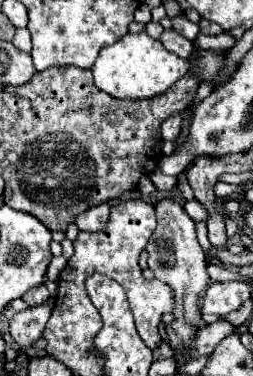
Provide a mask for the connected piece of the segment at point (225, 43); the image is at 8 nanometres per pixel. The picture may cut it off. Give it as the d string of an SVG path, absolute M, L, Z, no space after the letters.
M220 33L220 35L212 35L212 37L208 37L208 35L198 35L196 37L196 41L194 43L198 43L202 49L210 49L210 51L214 51L214 53L228 53L232 47L234 47L234 37L230 37L228 33Z

